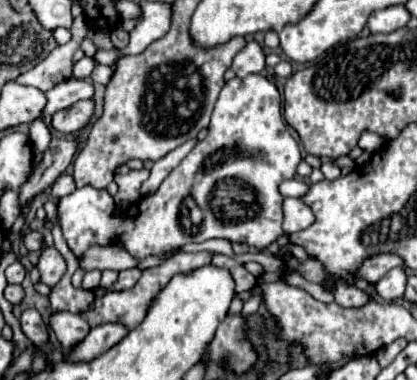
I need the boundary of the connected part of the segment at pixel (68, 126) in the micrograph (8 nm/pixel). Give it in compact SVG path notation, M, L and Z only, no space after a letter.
M82 100L76 102L70 110L60 110L58 114L54 114L52 126L62 134L72 134L90 124L92 116L94 116L94 100Z

